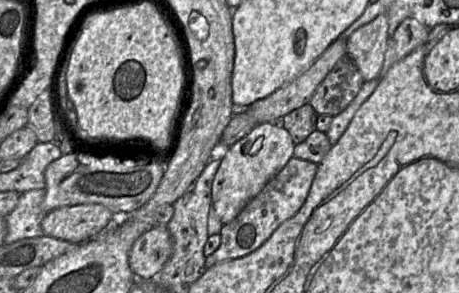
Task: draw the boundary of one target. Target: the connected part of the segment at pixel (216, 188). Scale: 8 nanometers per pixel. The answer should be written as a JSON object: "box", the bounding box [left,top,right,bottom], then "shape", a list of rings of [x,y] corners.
{"box":[212,120,295,224],"shape":[[[283,120],[276,123],[257,124],[244,138],[233,144],[221,160],[212,184],[212,207],[222,224],[232,222],[245,206],[254,199],[294,157],[295,144],[283,127]]]}

